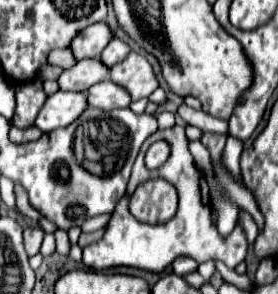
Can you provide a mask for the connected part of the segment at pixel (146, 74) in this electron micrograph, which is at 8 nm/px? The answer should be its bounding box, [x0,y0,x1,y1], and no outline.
[110,52,158,100]

